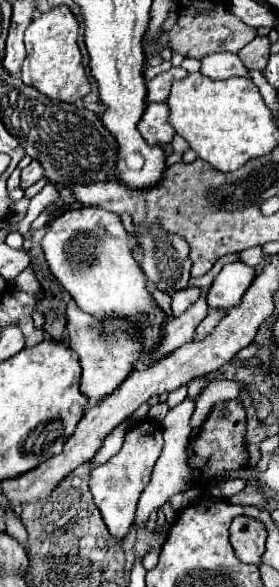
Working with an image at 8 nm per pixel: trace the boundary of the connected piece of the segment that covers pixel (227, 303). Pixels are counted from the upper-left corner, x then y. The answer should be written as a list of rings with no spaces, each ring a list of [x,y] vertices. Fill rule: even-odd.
[[[240,260],[234,264],[226,264],[208,290],[206,296],[208,306],[222,312],[236,308],[252,280],[254,280],[254,268],[250,268],[248,264]]]

